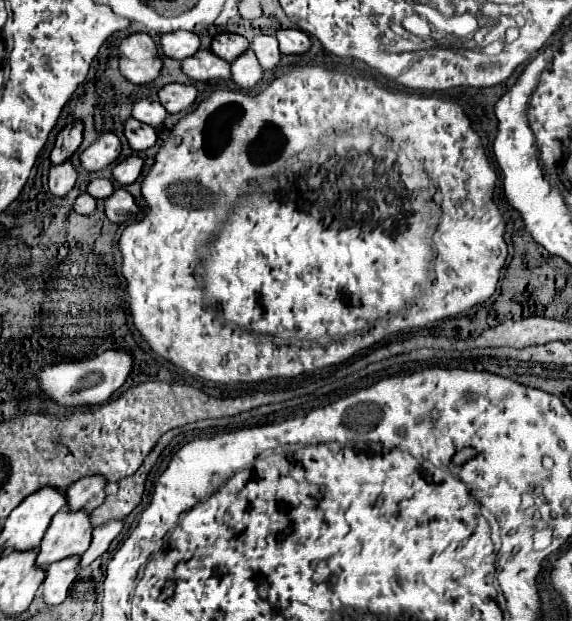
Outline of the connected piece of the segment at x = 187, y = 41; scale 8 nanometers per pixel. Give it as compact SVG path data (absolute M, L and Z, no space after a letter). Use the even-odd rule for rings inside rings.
M177 30L171 34L163 34L159 38L159 46L167 58L183 60L183 58L187 58L199 50L199 36L191 34L191 32Z

